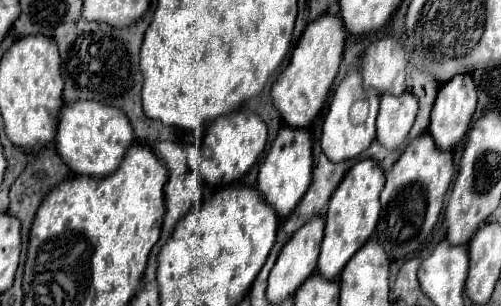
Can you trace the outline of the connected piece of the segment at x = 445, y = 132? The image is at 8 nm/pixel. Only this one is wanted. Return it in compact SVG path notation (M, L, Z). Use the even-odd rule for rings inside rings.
M455 75L441 85L429 123L429 133L441 149L451 149L465 137L475 105L477 91L471 75Z

